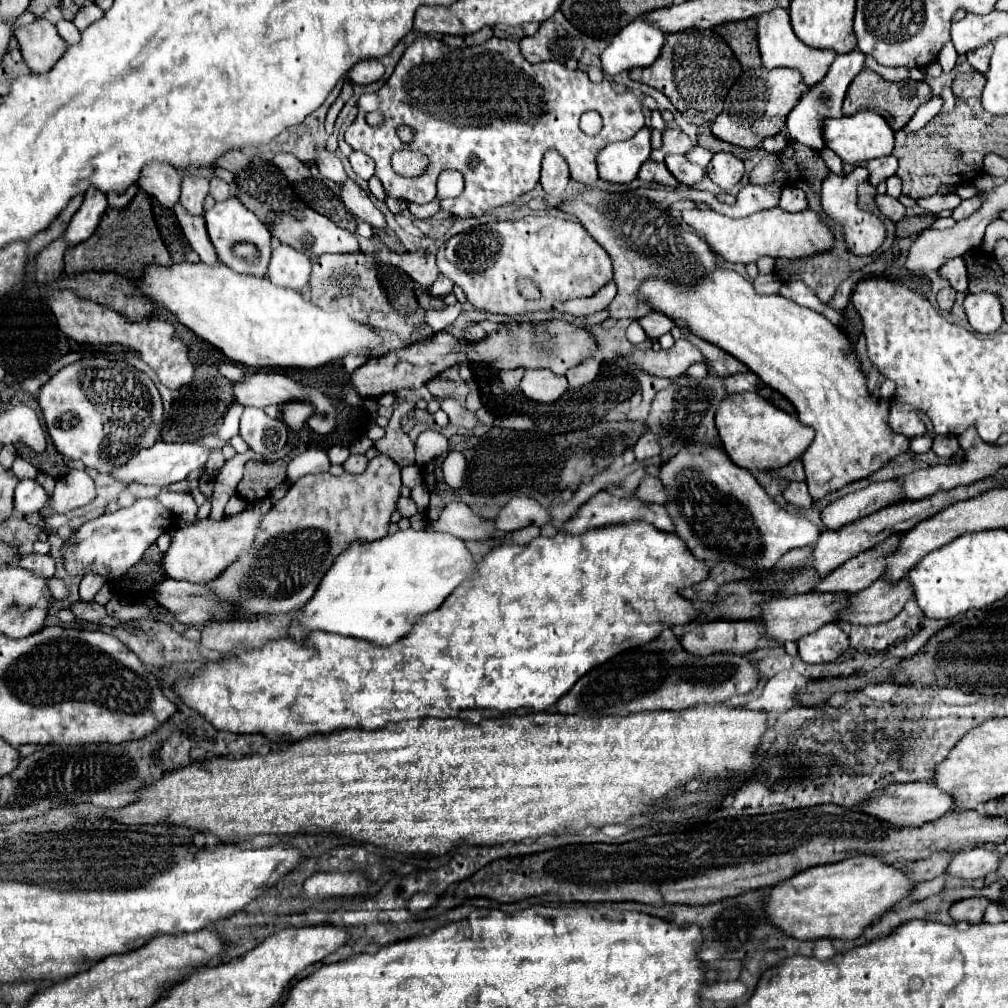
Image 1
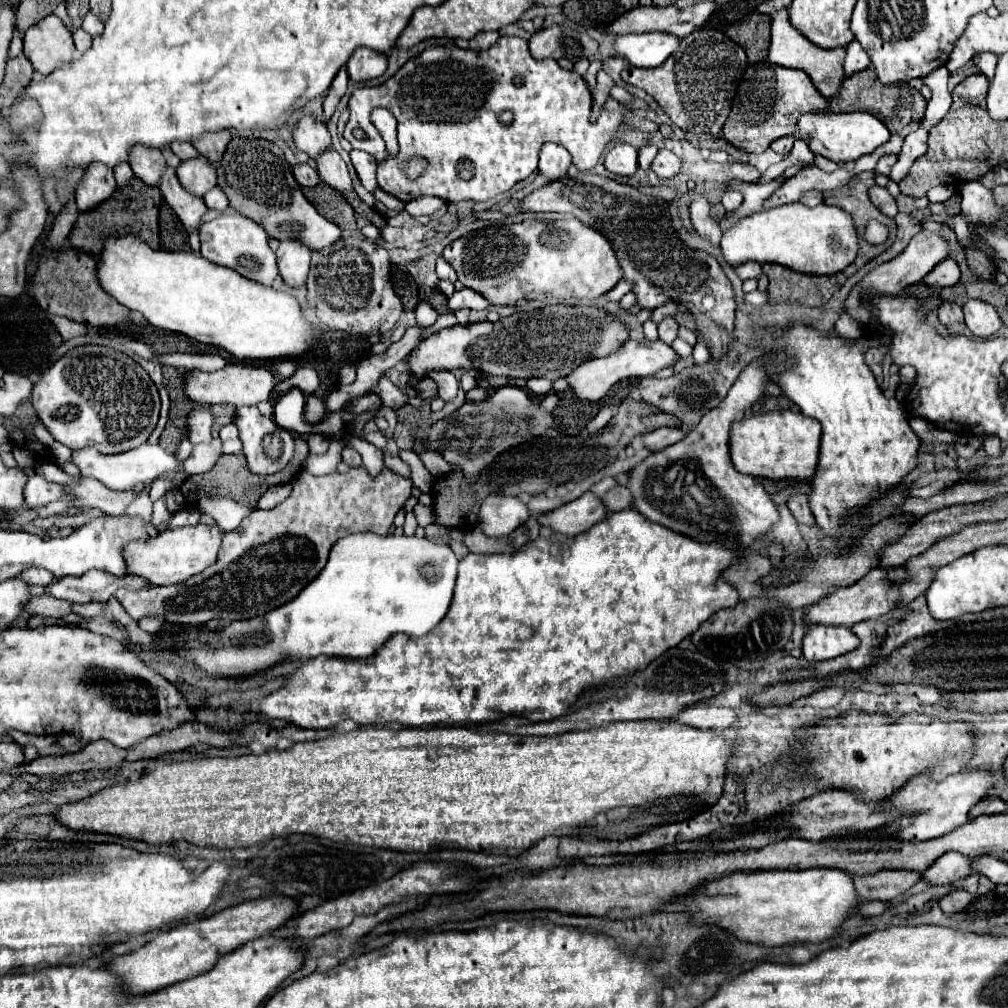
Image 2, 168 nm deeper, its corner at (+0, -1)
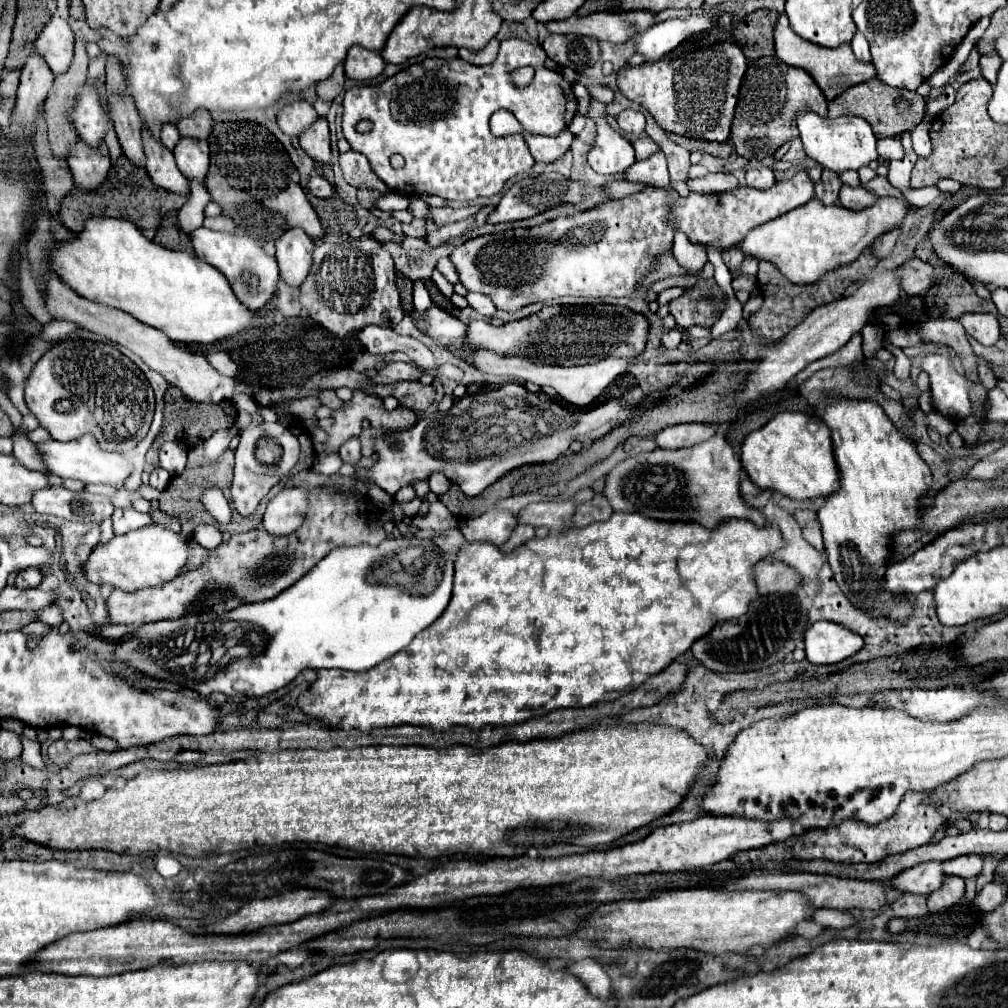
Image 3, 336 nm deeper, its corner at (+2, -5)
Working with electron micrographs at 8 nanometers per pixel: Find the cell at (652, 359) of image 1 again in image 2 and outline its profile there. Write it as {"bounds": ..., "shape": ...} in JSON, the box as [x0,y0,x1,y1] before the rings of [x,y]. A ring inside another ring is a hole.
{"bounds":[566,338,674,402],"shape":[[[646,338],[640,340],[640,342],[628,340],[628,342],[624,342],[624,346],[622,346],[618,352],[614,352],[614,354],[610,354],[610,356],[606,356],[606,358],[594,358],[594,360],[590,360],[590,362],[584,362],[584,364],[578,366],[576,370],[572,370],[572,372],[566,376],[566,380],[568,380],[568,386],[572,388],[572,392],[574,392],[578,398],[596,402],[596,400],[600,400],[616,382],[620,382],[620,380],[624,380],[624,378],[640,378],[640,376],[656,374],[660,368],[666,368],[666,366],[670,366],[672,362],[674,362],[674,350],[672,350],[668,344],[664,344],[664,342],[660,342],[660,340],[650,342],[650,340],[646,340]]]}

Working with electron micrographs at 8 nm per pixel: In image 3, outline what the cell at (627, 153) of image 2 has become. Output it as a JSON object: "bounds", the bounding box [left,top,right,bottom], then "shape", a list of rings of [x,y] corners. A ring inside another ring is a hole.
{"bounds":[588,100,634,174],"shape":[[[592,100],[588,118],[596,122],[596,142],[594,148],[588,154],[588,164],[598,172],[598,174],[620,174],[626,172],[634,164],[634,148],[630,142],[626,142],[620,134],[616,134],[610,124],[602,118],[606,114],[606,104]]]}

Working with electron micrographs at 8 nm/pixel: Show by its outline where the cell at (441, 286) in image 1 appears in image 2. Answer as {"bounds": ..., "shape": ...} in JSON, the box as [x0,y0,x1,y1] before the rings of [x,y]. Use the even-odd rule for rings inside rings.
{"bounds":[436,256,456,282],"shape":[[[440,256],[438,262],[436,262],[436,272],[438,272],[438,278],[444,278],[444,280],[450,280],[450,282],[456,282],[456,272],[454,268]]]}

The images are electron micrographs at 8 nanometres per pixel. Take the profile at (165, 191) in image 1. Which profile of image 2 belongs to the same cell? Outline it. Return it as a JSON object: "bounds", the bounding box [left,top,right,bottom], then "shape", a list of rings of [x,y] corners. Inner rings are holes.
{"bounds":[128,146,166,186],"shape":[[[136,146],[134,150],[130,150],[128,164],[142,182],[146,182],[150,186],[158,186],[166,160],[160,154],[160,150],[150,150],[148,146]]]}

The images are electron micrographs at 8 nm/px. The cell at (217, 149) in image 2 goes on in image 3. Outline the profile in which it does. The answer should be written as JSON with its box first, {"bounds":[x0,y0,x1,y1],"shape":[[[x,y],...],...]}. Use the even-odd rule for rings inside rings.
{"bounds":[176,110,214,140],"shape":[[[200,110],[200,114],[192,114],[192,118],[184,118],[184,122],[176,124],[180,136],[188,136],[188,138],[196,138],[196,140],[208,140],[212,134],[212,126],[214,126],[214,120],[210,114],[204,114],[204,110]]]}

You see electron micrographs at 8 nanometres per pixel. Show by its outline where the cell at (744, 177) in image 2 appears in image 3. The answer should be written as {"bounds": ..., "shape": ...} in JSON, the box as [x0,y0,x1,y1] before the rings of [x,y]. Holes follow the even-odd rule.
{"bounds":[746,168,776,190],"shape":[[[760,168],[760,170],[748,170],[746,172],[746,186],[750,186],[750,188],[766,190],[766,188],[772,188],[774,182],[776,182],[774,172],[770,168]]]}

